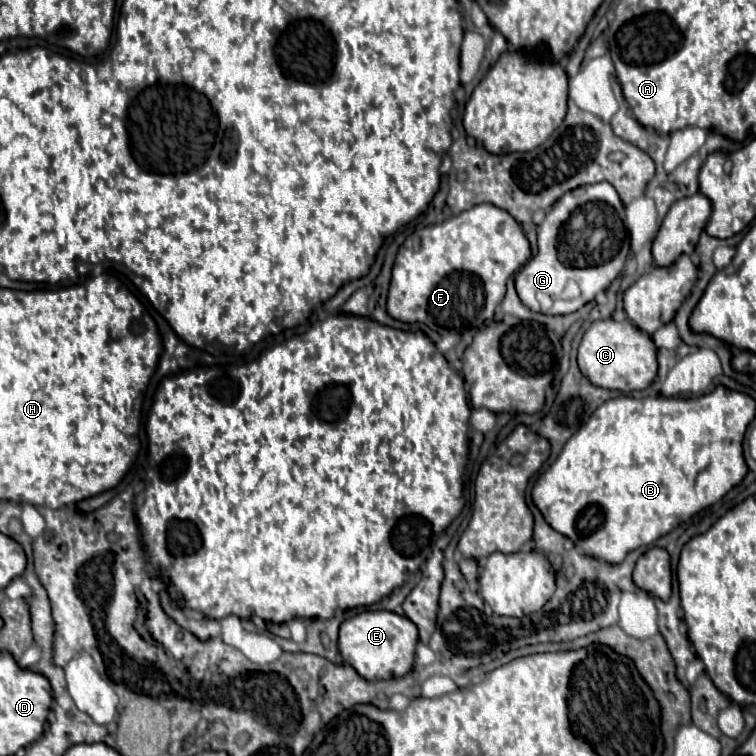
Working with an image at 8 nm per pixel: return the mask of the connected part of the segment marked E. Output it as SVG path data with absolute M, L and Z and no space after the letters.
M362 611L340 625L340 655L346 665L354 667L366 681L386 681L404 677L414 663L414 649L418 641L416 625L396 613Z

